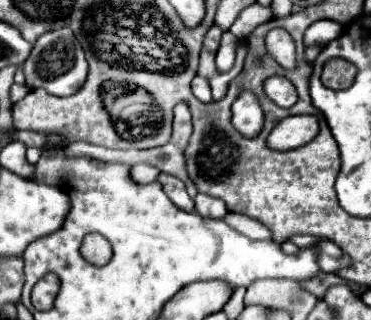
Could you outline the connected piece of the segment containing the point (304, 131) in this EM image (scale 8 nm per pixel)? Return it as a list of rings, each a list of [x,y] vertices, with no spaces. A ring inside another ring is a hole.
[[[293,115],[293,117],[285,117],[273,127],[267,139],[267,145],[277,151],[289,151],[289,149],[309,143],[317,133],[319,133],[317,117]]]

